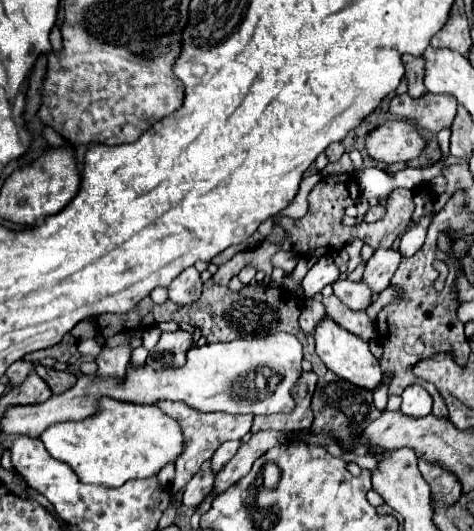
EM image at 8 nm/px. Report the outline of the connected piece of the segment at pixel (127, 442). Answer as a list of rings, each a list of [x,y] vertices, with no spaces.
[[[101,398],[99,406],[99,412],[91,418],[81,422],[59,422],[41,434],[47,452],[69,464],[83,484],[119,488],[133,478],[157,476],[163,466],[175,464],[179,454],[183,454],[185,442],[181,426],[157,406],[135,406],[111,398]]]

